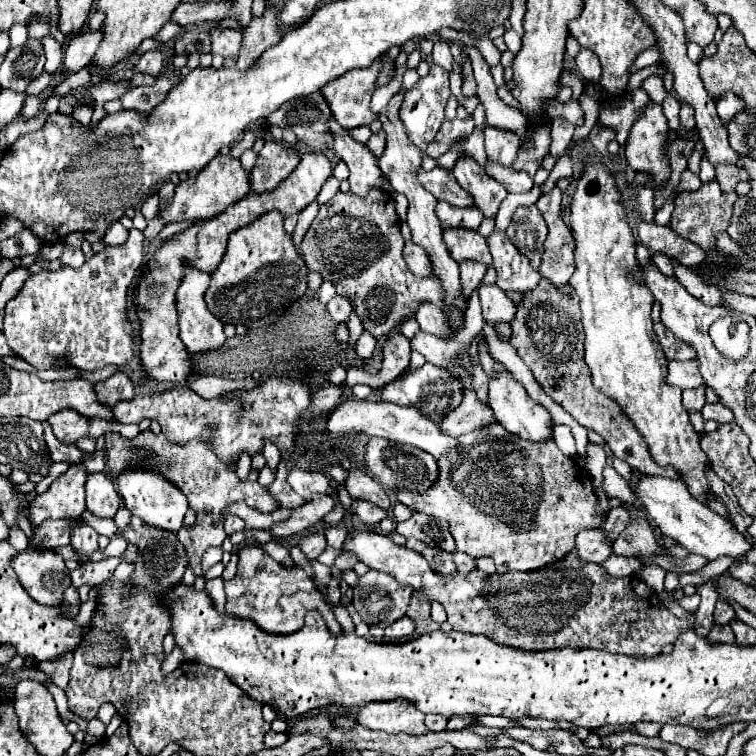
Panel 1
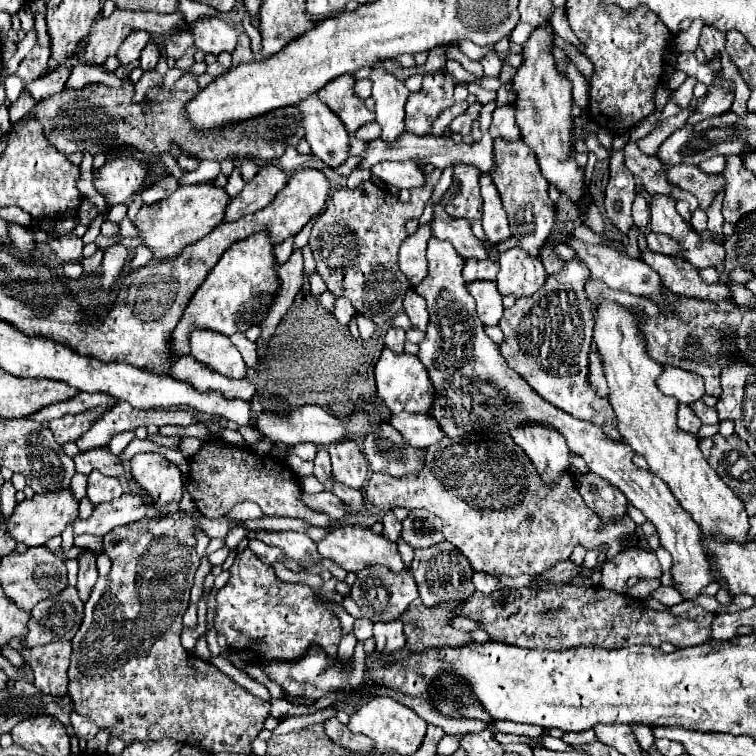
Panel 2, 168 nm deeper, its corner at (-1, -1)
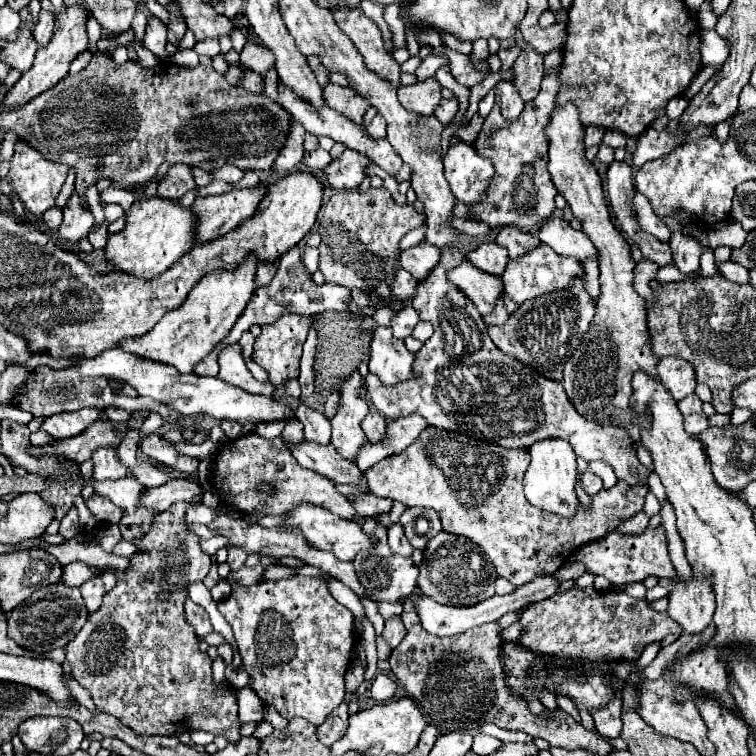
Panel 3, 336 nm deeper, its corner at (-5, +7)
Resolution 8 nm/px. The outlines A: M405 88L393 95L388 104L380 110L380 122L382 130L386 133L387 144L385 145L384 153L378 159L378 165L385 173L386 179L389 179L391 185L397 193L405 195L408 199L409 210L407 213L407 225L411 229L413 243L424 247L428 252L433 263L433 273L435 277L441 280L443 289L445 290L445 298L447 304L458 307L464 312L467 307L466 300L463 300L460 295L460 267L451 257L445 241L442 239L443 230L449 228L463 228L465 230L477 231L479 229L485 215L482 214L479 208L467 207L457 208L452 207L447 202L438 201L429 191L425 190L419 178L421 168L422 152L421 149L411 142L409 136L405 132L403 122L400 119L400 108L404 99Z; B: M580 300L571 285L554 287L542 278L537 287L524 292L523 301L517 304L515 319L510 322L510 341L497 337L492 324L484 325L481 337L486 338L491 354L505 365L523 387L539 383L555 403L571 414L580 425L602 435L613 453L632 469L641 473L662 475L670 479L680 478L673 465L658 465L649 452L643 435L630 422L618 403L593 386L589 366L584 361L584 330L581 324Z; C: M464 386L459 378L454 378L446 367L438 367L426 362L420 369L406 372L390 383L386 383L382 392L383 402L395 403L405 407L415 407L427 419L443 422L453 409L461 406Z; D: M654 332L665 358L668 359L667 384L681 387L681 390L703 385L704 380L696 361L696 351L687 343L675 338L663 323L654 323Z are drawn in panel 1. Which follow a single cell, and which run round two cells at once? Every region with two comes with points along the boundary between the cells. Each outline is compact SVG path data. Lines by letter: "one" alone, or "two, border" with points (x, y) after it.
A: two, border (438, 201), (434, 206), (434, 214), (442, 230)
B: two, border (510, 341), (509, 343), (516, 350), (523, 364), (538, 382)
C: one
D: two, border (695, 358), (671, 359), (668, 361)

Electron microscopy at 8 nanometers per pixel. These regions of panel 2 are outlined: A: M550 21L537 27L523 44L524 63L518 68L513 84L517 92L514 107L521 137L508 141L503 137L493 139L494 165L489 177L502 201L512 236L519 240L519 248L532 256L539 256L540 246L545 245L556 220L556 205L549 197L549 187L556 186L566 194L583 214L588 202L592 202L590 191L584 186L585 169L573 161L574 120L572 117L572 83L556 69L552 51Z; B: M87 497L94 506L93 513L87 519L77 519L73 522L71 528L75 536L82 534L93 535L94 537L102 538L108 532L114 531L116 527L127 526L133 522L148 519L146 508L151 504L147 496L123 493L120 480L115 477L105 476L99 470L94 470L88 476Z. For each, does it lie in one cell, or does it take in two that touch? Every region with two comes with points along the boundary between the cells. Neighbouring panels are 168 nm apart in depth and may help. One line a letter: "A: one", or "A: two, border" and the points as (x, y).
A: two, border (521, 137), (535, 153), (538, 167), (543, 177), (551, 185)
B: two, border (123, 493), (117, 498), (98, 503), (94, 507)

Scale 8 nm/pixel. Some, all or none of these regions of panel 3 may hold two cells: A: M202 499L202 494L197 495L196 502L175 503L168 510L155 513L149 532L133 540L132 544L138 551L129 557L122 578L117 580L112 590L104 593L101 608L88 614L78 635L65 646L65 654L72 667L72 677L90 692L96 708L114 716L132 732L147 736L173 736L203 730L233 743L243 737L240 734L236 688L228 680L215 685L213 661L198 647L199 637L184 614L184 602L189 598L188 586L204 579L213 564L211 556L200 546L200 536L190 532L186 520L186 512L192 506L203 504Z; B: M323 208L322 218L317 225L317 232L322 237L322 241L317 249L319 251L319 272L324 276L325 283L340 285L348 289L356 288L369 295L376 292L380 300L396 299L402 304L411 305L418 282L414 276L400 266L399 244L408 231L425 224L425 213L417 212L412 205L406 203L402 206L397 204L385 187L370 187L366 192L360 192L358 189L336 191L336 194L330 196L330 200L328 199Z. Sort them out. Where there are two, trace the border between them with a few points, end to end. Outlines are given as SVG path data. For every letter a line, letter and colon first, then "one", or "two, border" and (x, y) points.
A: one
B: two, border (399, 264), (390, 282), (390, 291), (394, 298)

